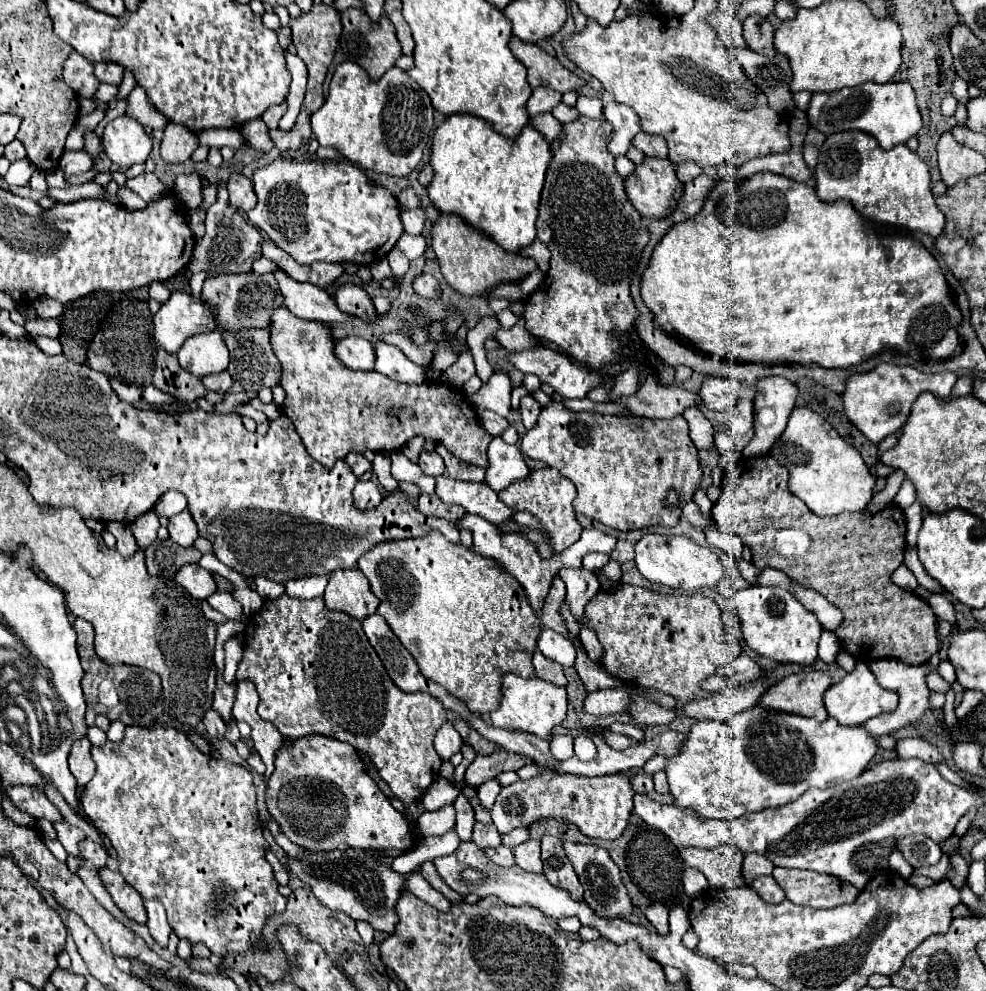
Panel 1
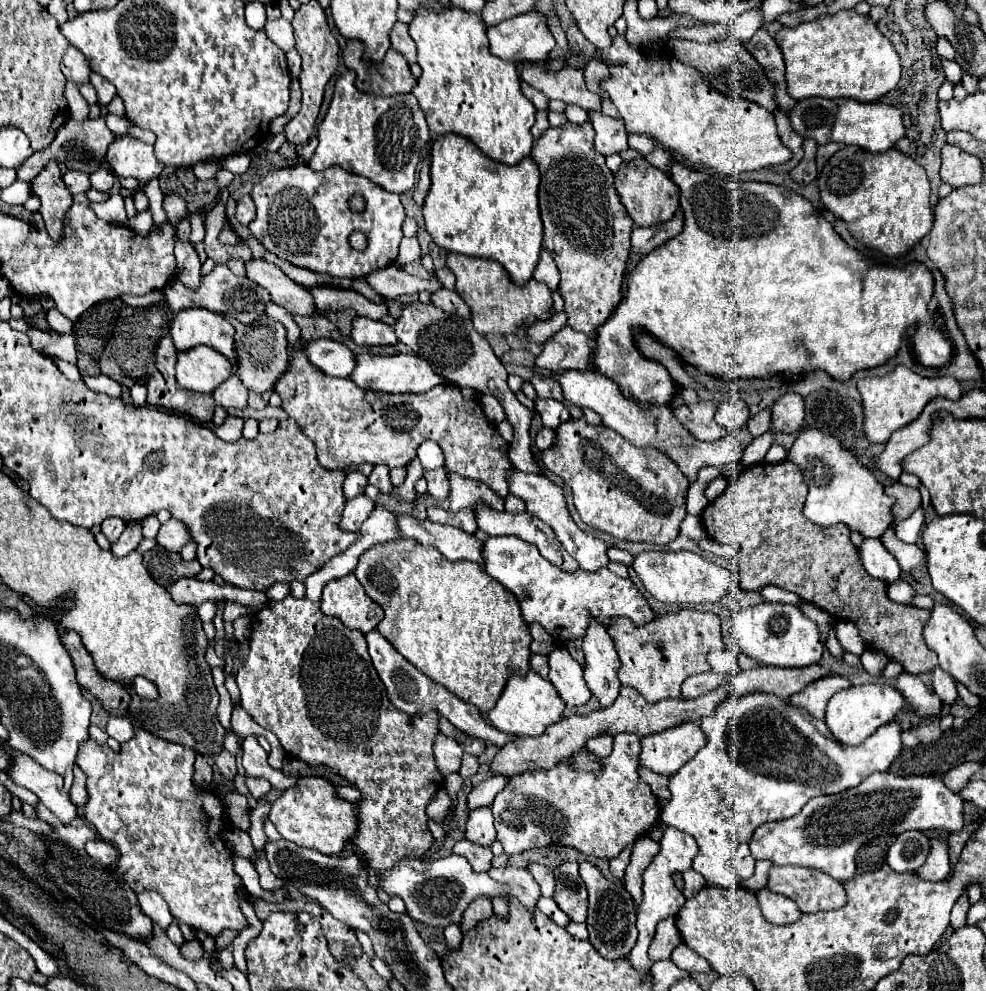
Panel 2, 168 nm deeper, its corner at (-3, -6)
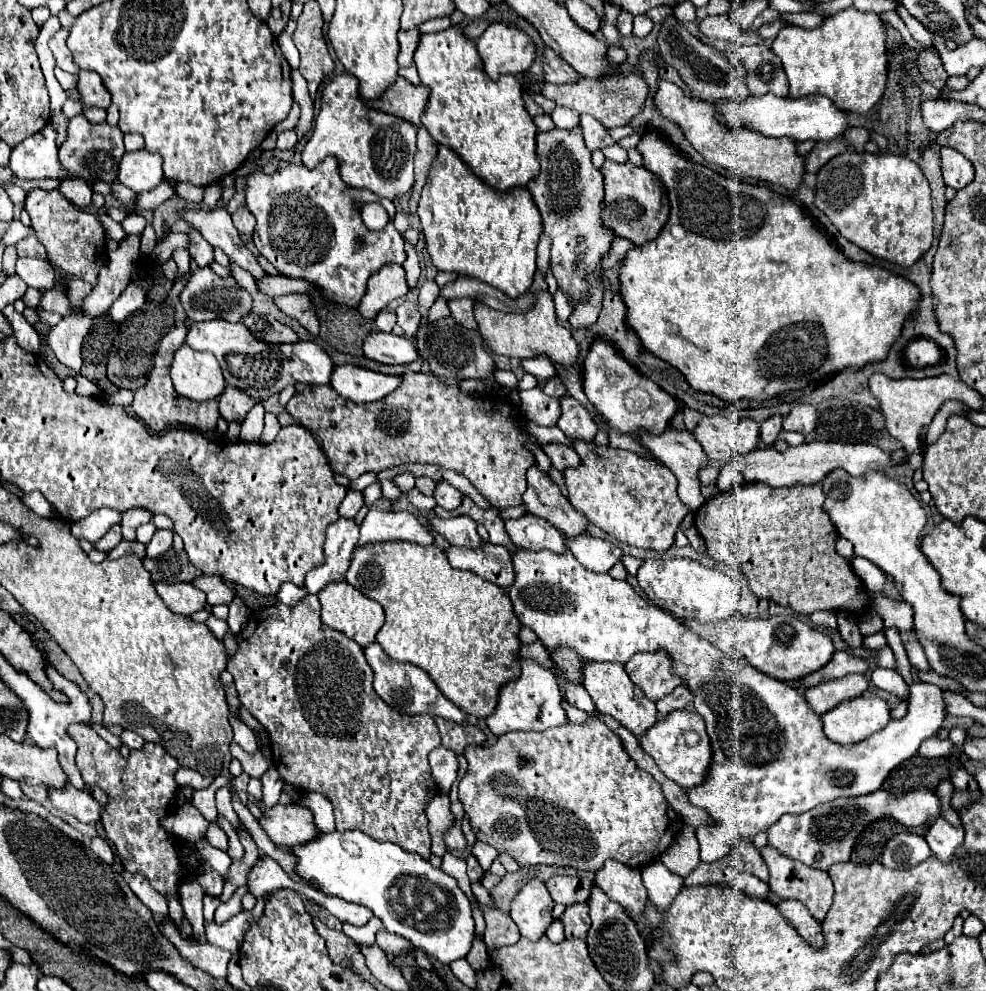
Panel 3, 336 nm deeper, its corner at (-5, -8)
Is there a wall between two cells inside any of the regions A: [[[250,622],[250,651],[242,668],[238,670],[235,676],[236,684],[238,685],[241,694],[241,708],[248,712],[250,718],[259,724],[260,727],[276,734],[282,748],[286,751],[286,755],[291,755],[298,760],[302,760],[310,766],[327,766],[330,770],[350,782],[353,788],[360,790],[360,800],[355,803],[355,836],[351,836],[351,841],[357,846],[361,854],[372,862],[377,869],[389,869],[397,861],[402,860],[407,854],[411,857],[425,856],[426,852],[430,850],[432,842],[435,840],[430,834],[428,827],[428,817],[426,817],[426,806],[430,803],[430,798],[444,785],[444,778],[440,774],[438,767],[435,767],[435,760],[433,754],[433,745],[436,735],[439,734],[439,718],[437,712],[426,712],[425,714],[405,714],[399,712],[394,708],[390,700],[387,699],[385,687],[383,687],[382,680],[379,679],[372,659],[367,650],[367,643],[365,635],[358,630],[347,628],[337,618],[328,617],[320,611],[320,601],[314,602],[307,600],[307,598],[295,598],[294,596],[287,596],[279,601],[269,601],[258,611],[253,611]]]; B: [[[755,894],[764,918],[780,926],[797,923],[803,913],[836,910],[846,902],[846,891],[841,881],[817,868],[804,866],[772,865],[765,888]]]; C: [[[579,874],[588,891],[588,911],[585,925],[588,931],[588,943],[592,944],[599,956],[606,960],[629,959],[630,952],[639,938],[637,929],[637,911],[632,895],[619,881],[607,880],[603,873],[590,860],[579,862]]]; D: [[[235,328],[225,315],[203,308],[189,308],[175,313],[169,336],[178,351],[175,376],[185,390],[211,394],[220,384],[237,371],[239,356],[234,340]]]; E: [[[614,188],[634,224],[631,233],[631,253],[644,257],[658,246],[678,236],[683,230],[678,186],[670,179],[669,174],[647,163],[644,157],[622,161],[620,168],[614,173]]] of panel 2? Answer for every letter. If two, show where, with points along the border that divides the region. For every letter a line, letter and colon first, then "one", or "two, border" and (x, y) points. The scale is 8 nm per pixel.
A: one
B: two, border (765, 887), (775, 893), (786, 895), (803, 912)
C: one
D: two, border (178, 351), (190, 349), (195, 345), (210, 345), (227, 360), (234, 371)
E: two, border (678, 210), (671, 218), (664, 222), (652, 226), (634, 227)

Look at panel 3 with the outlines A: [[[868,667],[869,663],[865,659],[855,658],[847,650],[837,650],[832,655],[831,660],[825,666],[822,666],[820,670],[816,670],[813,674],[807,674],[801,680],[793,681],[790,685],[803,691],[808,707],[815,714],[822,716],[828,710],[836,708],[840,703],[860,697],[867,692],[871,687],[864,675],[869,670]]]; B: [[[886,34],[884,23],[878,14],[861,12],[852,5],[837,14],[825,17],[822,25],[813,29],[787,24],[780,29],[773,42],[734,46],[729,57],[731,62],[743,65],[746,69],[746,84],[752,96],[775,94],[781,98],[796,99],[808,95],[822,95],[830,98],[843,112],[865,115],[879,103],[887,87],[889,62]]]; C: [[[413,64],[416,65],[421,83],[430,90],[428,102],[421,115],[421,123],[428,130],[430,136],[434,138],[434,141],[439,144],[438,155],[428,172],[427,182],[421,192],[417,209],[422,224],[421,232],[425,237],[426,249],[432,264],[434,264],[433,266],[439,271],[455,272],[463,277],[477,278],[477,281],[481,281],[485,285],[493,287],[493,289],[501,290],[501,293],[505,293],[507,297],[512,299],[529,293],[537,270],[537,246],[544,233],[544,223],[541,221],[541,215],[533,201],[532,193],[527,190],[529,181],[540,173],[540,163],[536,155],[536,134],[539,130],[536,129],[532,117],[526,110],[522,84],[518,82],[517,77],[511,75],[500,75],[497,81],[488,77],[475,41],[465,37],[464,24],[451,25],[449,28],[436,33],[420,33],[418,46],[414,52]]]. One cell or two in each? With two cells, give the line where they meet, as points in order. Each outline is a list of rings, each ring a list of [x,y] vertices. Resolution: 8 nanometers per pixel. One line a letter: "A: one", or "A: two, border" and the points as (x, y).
A: two, border (863, 673), (847, 673), (841, 677), (822, 681), (803, 691)
B: two, border (770, 42), (772, 51), (783, 67), (789, 96)
C: two, border (439, 145), (449, 146), (474, 172), (499, 190), (507, 190), (516, 185), (526, 186)

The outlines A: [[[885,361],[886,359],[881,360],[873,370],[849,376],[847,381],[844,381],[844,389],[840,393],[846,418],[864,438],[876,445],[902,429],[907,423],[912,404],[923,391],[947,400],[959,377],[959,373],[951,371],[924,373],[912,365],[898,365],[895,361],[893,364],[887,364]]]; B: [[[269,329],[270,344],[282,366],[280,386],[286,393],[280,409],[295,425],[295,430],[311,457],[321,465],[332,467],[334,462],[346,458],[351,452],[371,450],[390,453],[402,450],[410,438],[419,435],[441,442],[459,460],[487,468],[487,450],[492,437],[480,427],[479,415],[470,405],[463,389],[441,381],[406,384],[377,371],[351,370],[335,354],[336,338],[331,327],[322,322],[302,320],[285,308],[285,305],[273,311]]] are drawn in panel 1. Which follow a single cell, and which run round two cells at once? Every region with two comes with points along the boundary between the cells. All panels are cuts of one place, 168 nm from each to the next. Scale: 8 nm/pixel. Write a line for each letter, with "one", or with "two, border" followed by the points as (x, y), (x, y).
A: one
B: one

